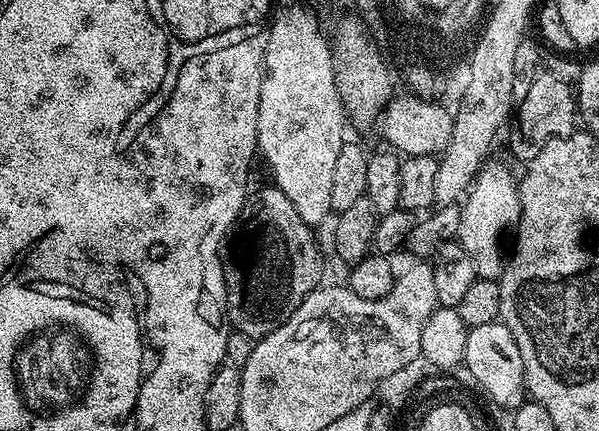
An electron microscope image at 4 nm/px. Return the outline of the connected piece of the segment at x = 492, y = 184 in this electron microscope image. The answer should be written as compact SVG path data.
M494 161L485 164L480 174L466 190L461 204L461 225L458 234L460 246L474 259L477 277L499 278L506 264L505 254L500 254L500 236L504 228L515 227L520 221L520 191L517 178L504 165Z

